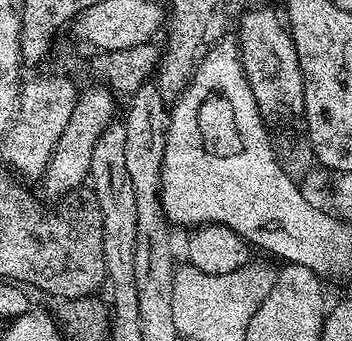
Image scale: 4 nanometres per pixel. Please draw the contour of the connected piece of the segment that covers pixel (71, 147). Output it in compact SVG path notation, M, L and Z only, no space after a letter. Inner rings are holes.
M96 85L89 91L81 90L76 100L76 108L66 124L66 129L59 137L57 147L49 159L48 167L42 176L44 191L52 199L63 200L69 193L75 192L85 182L90 169L90 157L94 154L94 145L98 145L98 137L113 122L112 98L113 92L107 86Z

